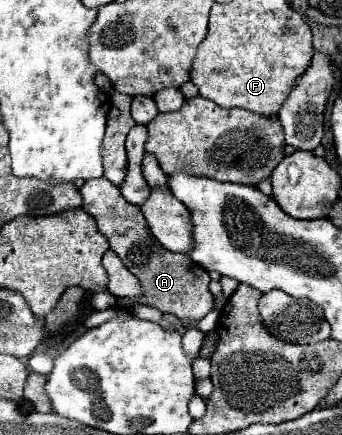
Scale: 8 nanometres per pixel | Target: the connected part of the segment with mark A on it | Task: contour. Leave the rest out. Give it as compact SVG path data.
M107 178L87 180L81 186L83 196L83 208L87 214L91 214L97 222L97 230L109 240L111 250L125 262L125 266L131 270L131 274L137 276L143 290L143 304L155 306L161 312L175 314L177 318L189 322L187 332L182 335L183 350L186 354L197 356L203 344L205 334L195 328L195 322L201 320L215 304L211 292L209 292L209 274L201 266L195 266L195 262L185 254L173 254L165 250L149 232L147 222L139 210L139 206L129 204L119 188L111 184Z

